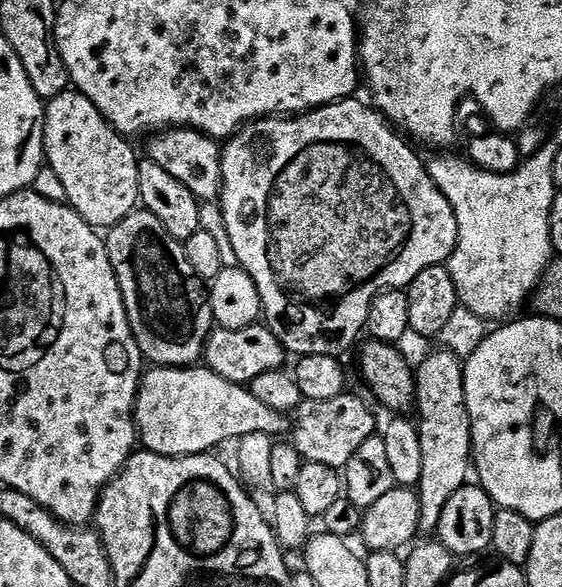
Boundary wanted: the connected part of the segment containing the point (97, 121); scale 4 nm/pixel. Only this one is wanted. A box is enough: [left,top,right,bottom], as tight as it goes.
[45,88,141,228]

